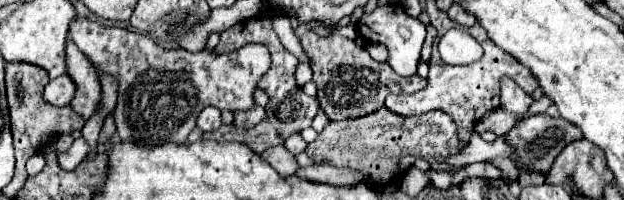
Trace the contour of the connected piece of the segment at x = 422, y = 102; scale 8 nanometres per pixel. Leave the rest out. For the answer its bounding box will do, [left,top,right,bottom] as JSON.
[385,25,537,149]

